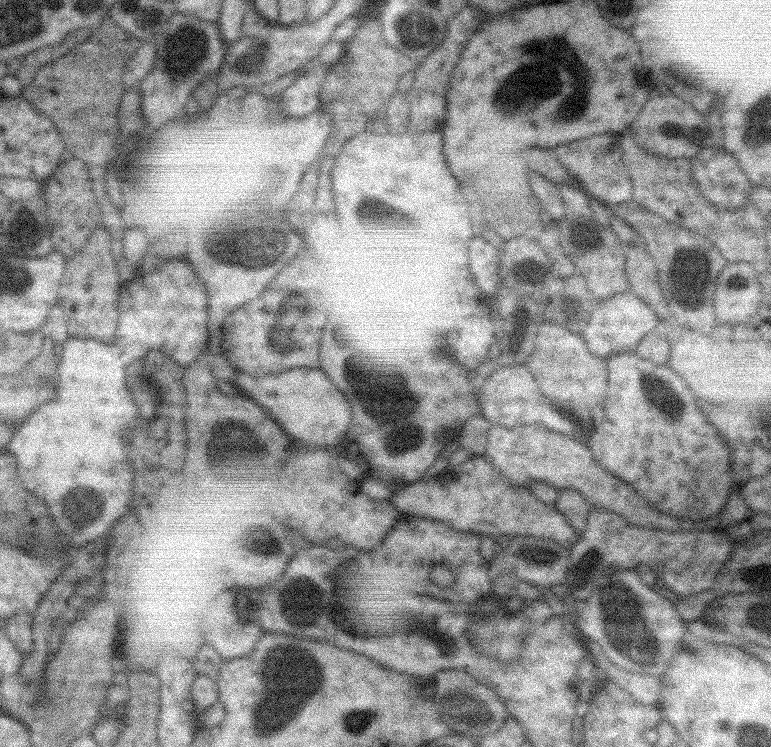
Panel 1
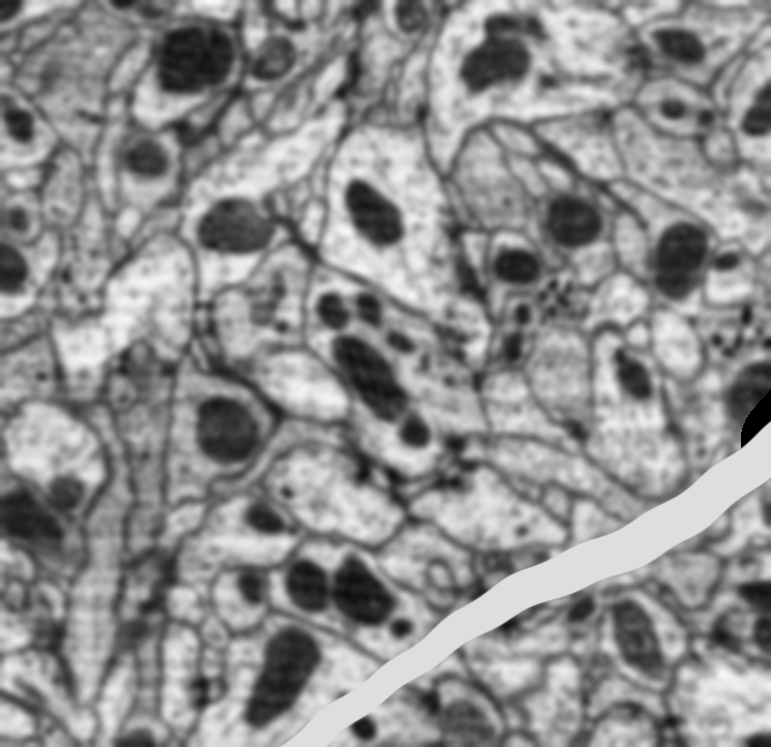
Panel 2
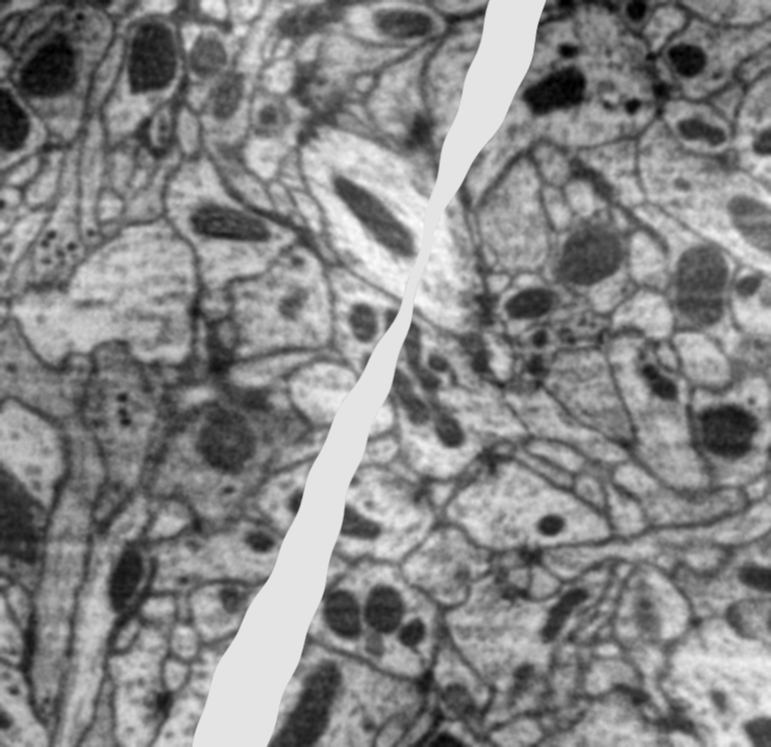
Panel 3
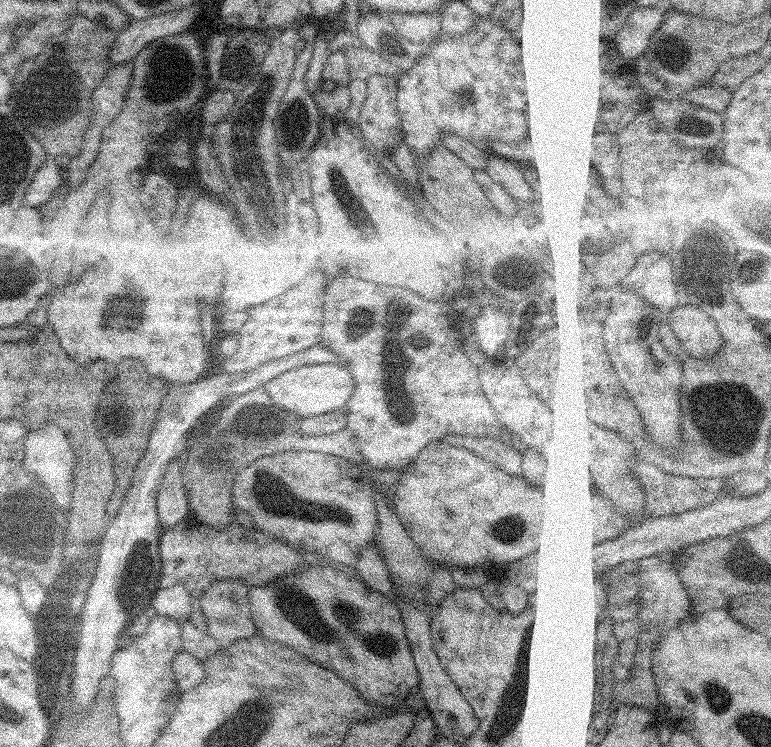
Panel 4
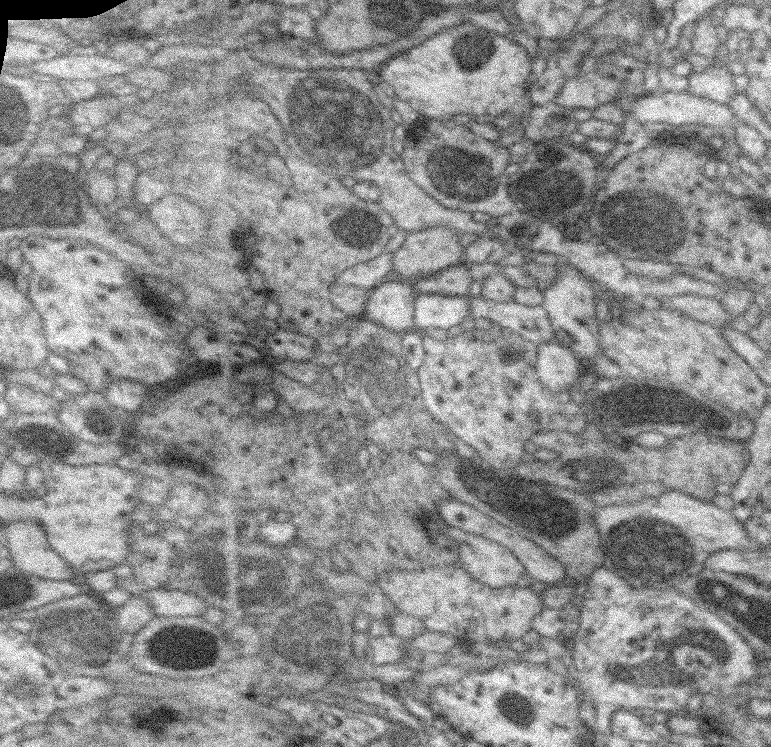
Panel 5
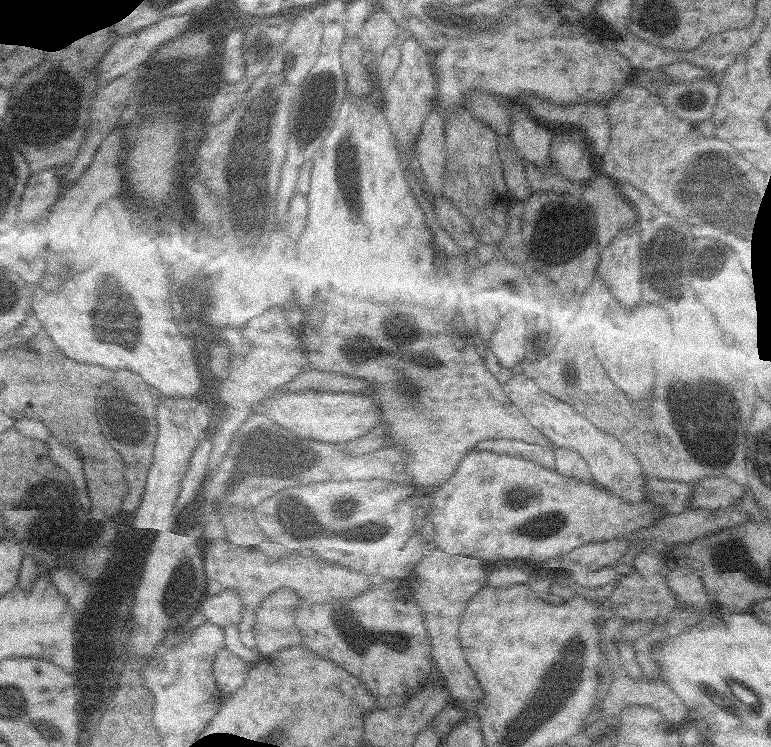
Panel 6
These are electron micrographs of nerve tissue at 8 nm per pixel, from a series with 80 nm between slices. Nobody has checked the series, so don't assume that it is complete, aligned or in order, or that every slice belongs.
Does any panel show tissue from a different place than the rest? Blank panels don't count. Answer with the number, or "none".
5

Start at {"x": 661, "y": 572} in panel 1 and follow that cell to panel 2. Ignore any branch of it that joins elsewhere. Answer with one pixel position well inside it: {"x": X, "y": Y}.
{"x": 508, "y": 661}

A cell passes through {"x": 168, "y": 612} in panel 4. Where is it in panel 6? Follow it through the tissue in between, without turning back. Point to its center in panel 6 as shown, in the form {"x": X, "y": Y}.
{"x": 224, "y": 610}

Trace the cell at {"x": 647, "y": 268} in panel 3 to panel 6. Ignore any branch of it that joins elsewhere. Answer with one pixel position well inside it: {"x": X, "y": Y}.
{"x": 612, "y": 216}

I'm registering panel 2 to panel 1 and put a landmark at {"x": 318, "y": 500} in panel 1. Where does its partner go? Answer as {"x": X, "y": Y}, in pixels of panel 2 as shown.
{"x": 317, "y": 482}

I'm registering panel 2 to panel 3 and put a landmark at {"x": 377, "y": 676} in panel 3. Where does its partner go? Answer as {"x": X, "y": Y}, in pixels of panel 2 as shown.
{"x": 355, "y": 661}

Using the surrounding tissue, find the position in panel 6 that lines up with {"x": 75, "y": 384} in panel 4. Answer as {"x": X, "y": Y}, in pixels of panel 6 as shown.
{"x": 79, "y": 388}

